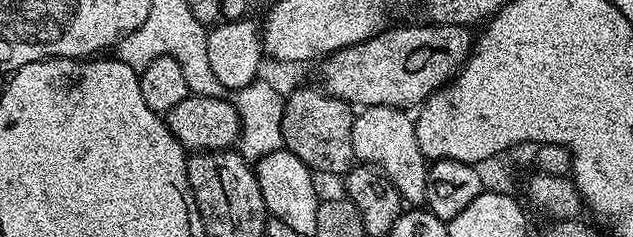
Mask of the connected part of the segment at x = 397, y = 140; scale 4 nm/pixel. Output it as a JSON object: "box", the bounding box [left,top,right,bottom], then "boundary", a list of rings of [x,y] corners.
{"box":[353,105,429,207],"boundary":[[[388,105],[362,108],[353,123],[353,149],[356,162],[374,165],[384,173],[408,206],[419,207],[426,202],[429,159],[418,146],[414,118],[406,110]]]}

